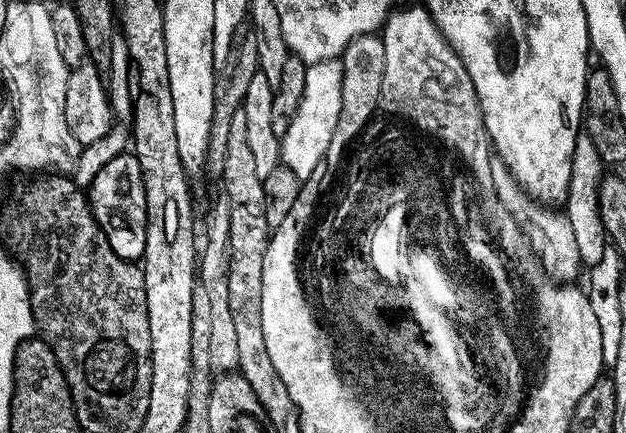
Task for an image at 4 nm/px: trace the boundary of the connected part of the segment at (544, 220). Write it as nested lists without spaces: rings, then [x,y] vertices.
[[[497,155],[492,156],[492,185],[500,203],[530,238],[531,247],[537,254],[537,260],[546,268],[546,273],[555,281],[577,282],[578,272],[583,272],[584,266],[580,259],[580,250],[576,247],[572,223],[568,223],[565,212],[561,208],[544,205],[532,195],[528,195],[528,191],[524,191],[524,187],[512,175],[508,163]]]

